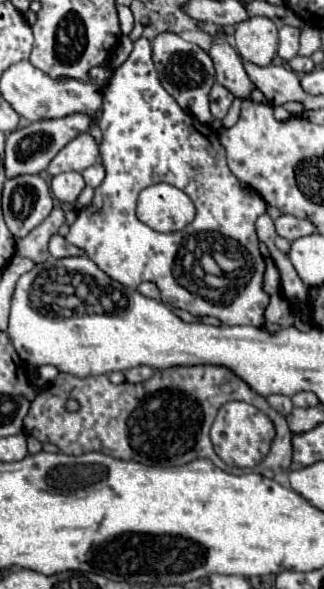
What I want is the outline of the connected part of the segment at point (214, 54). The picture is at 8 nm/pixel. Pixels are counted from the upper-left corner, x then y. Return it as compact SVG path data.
M218 32L214 36L212 48L210 48L210 58L214 60L214 68L216 68L216 80L228 88L234 96L238 98L248 98L250 92L254 90L254 84L250 82L244 66L242 66L242 58L236 54L236 50L226 42L224 34Z

